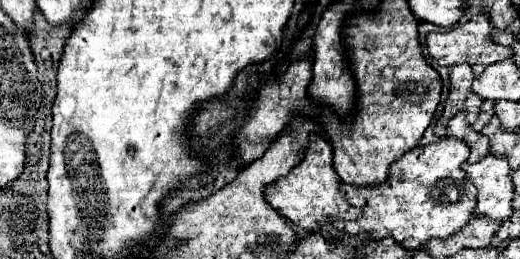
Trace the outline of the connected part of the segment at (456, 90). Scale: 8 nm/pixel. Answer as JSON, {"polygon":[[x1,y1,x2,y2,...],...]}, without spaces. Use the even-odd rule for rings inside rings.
{"polygon":[[468,63,450,67,450,95,444,103,444,111,436,125,436,135,440,135,440,137,446,135,448,121,460,111,466,113,466,119,470,125,478,119,484,99,480,99,476,93,472,93,472,89,470,89,472,79,474,79,474,73]]}

